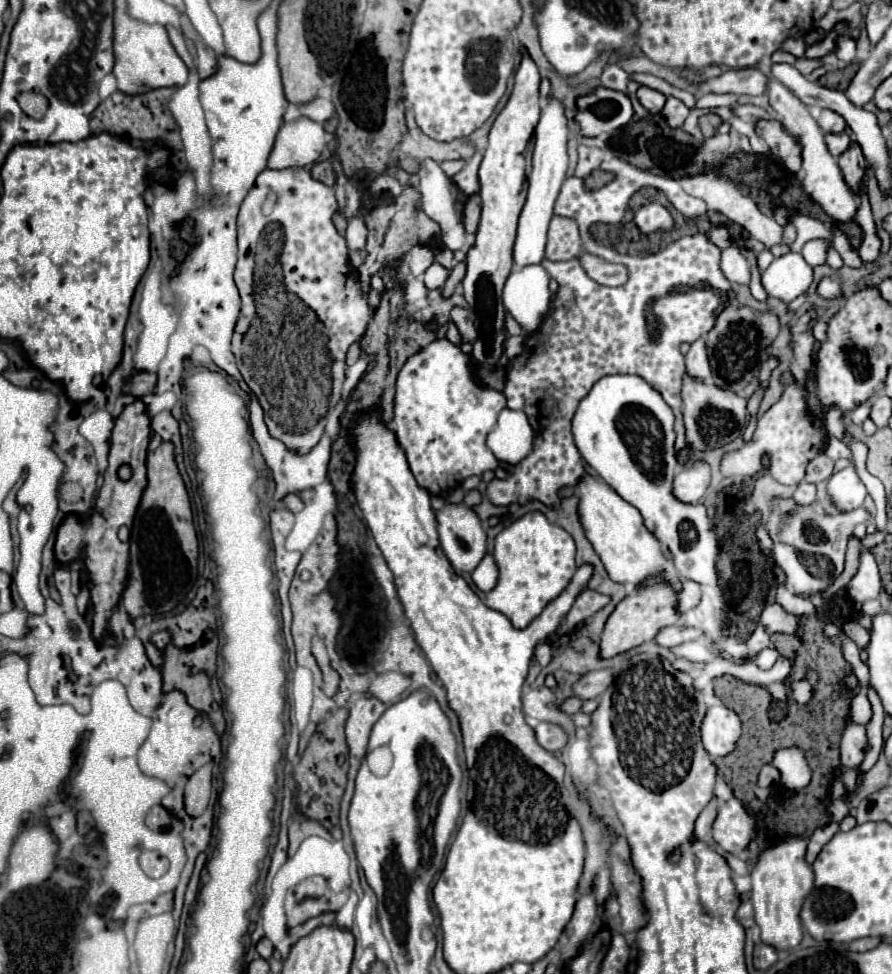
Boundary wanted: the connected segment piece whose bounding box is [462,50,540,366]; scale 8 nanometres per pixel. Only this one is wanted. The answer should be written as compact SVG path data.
M522 50L522 64L514 76L514 90L510 94L508 104L496 116L488 148L484 152L478 176L480 176L480 200L482 214L476 230L474 244L466 254L468 272L462 280L464 296L474 312L474 326L480 332L480 338L472 346L472 358L480 366L494 366L502 354L502 342L506 338L504 332L504 304L502 304L502 288L512 268L512 244L516 238L518 216L526 200L528 190L528 174L534 146L534 128L540 118L538 106L538 86L540 74L530 56Z

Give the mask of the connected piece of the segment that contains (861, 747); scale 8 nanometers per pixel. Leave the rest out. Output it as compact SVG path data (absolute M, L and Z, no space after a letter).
M850 722L842 734L840 742L840 770L846 772L850 768L858 768L860 762L864 760L864 750L866 750L866 726Z

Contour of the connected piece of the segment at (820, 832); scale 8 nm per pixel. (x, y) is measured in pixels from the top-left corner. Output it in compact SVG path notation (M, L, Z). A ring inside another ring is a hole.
M828 822L826 826L814 830L814 834L810 836L810 842L808 842L808 852L806 852L806 862L808 862L808 864L812 864L812 862L816 860L818 852L822 850L822 846L824 846L826 842L830 842L836 832L838 832L838 824L836 824L836 822Z

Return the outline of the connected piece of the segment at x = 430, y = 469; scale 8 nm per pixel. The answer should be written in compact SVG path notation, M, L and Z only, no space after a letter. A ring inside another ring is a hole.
M436 338L436 340L432 340L432 344L428 344L424 350L418 350L416 356L408 358L408 362L402 366L402 370L398 372L398 378L396 378L394 434L396 434L396 440L398 440L398 444L402 446L402 450L404 450L404 454L406 454L406 460L408 460L408 464L410 464L410 470L412 470L412 474L414 474L418 486L424 488L424 490L428 490L428 492L434 494L434 496L440 496L440 494L442 494L442 498L446 498L448 492L452 492L454 488L458 488L466 478L470 478L470 476L482 476L486 470L496 470L496 468L498 468L498 462L496 462L496 456L494 456L494 454L488 450L488 446L486 446L486 434L494 428L496 416L498 416L498 412L500 412L504 406L506 406L506 398L504 398L502 392L492 390L492 388L488 388L488 386L480 386L480 382L476 380L476 376L474 376L474 380L472 380L470 356L464 354L458 346L454 346L450 340L446 340L446 338Z

